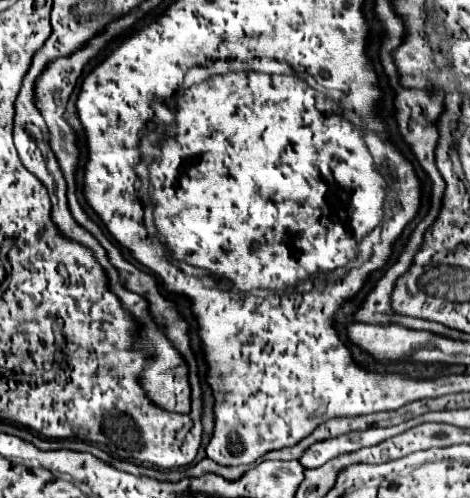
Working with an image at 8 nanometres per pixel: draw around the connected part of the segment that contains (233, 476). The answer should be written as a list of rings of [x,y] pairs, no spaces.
[[[220,466],[218,474],[226,480],[238,480],[246,472],[246,466]]]

